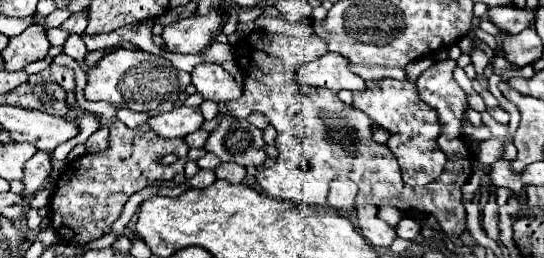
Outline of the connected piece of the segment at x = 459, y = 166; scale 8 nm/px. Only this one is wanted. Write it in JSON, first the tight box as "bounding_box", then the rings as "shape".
{"bounding_box":[230,32,474,240],"shape":[[[252,32],[248,36],[244,36],[242,44],[234,50],[234,52],[248,52],[242,58],[242,74],[244,74],[244,94],[242,98],[238,98],[236,102],[230,102],[230,112],[234,116],[248,116],[250,112],[258,110],[262,112],[270,124],[276,128],[278,136],[276,136],[276,146],[278,146],[278,158],[274,162],[274,166],[264,168],[256,178],[258,178],[258,186],[262,188],[262,192],[270,198],[278,198],[278,200],[290,200],[290,202],[302,202],[302,204],[310,204],[310,206],[324,206],[326,204],[326,196],[328,196],[328,184],[338,178],[338,176],[346,176],[352,182],[356,182],[358,186],[358,194],[360,194],[360,202],[370,202],[376,206],[396,206],[400,212],[420,212],[426,216],[434,216],[438,220],[440,230],[446,234],[446,238],[454,240],[460,238],[460,234],[466,228],[466,210],[462,206],[462,192],[460,186],[464,182],[468,182],[470,174],[472,174],[472,162],[474,162],[474,152],[468,150],[464,136],[460,132],[460,124],[462,124],[462,116],[464,110],[468,106],[466,94],[464,90],[456,84],[456,80],[452,78],[452,72],[456,68],[456,60],[446,58],[440,62],[434,62],[426,72],[420,74],[420,78],[416,80],[420,98],[430,104],[432,108],[436,108],[438,116],[440,116],[440,124],[444,124],[444,132],[438,140],[440,148],[446,152],[448,156],[448,164],[446,164],[442,176],[436,178],[432,184],[426,186],[408,186],[402,182],[400,178],[400,166],[396,164],[396,158],[392,156],[390,148],[386,144],[376,144],[372,140],[372,132],[370,126],[372,122],[368,120],[368,116],[360,114],[358,110],[354,110],[352,106],[346,106],[338,100],[336,94],[332,92],[324,92],[324,90],[304,90],[294,82],[294,72],[296,68],[310,58],[318,58],[320,54],[326,54],[328,48],[326,44],[318,38],[318,36],[310,36],[310,38],[294,38],[288,34],[266,34],[266,32]]]}

